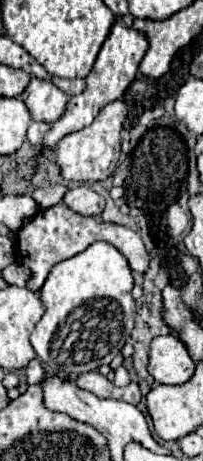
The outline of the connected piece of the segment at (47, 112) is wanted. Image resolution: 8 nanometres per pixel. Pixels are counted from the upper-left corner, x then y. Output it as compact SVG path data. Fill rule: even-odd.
M31 78L29 86L21 94L29 114L37 122L53 124L59 120L67 108L67 94L59 90L51 80L39 80Z

